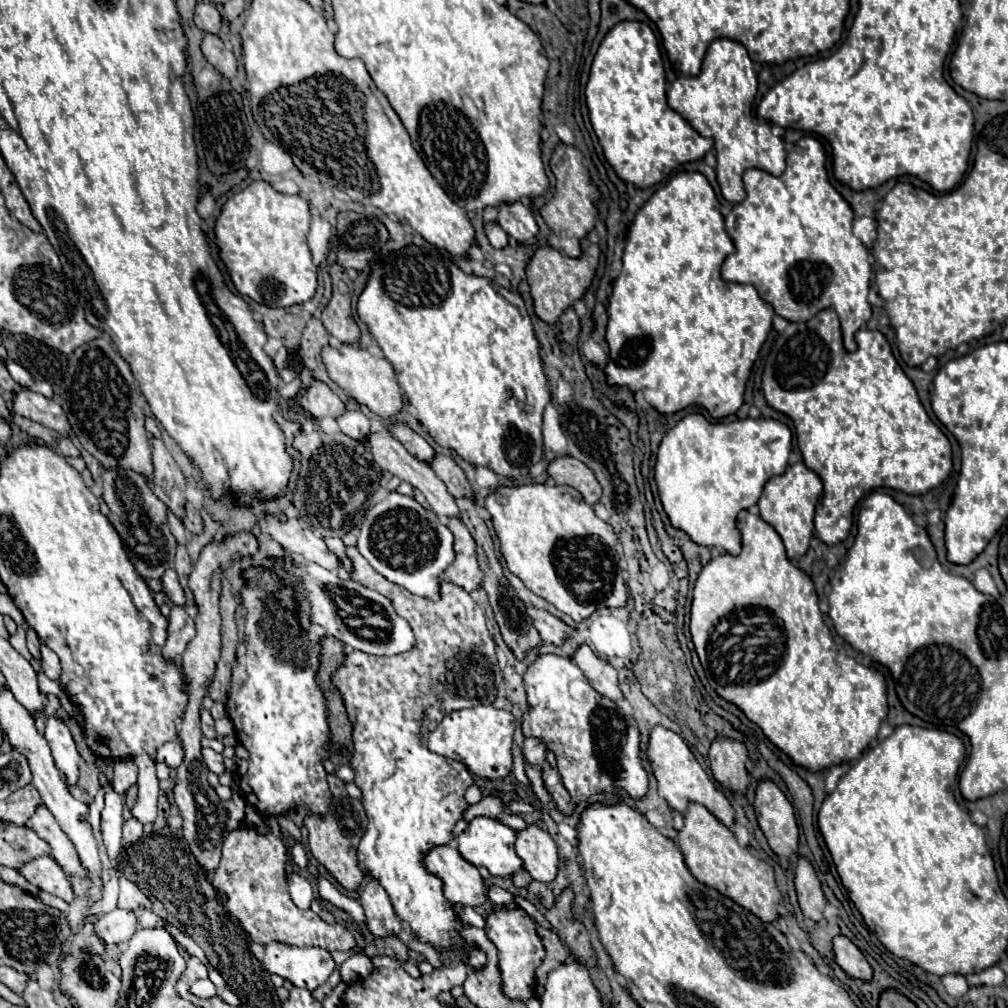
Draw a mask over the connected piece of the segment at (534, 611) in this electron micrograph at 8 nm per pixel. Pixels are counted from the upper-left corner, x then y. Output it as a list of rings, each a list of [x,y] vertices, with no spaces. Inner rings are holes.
[[[527,606],[527,614],[531,616],[541,640],[553,642],[553,644],[561,644],[565,640],[567,628],[565,628],[565,622],[561,622],[557,616],[535,606]]]

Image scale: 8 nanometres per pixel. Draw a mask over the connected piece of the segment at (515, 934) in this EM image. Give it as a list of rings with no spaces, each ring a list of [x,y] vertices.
[[[495,908],[485,918],[485,932],[489,940],[495,944],[499,954],[499,972],[501,972],[501,992],[513,1000],[513,1002],[525,1002],[535,996],[533,984],[535,984],[535,968],[541,964],[545,950],[543,944],[535,932],[535,922],[527,916],[525,910],[515,908],[511,912],[503,912]]]

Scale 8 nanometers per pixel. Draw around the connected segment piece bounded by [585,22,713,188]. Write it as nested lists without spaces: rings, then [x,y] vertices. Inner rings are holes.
[[[641,22],[615,24],[603,38],[595,54],[585,94],[587,94],[589,118],[603,148],[605,160],[611,164],[611,168],[623,182],[633,184],[635,188],[649,188],[657,182],[663,182],[675,168],[703,158],[713,148],[713,140],[699,136],[677,112],[673,112],[667,106],[665,88],[667,82],[665,82],[663,60],[653,30]]]

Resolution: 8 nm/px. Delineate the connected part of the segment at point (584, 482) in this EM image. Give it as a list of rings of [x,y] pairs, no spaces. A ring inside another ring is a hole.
[[[557,456],[555,460],[549,462],[547,474],[557,482],[565,486],[573,486],[583,494],[583,500],[593,506],[599,502],[601,486],[595,478],[595,474],[581,462],[575,460],[573,456]]]

